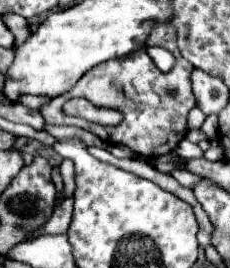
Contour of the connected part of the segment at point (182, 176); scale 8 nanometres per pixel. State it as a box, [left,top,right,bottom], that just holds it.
[169,169,199,189]

